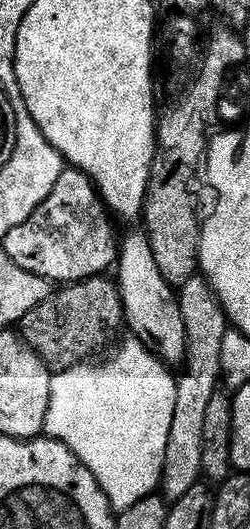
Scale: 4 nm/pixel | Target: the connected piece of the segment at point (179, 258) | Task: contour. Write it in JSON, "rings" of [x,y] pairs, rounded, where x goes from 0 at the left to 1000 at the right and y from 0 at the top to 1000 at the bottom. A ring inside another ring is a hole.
{"rings":[[[600,327],[584,348],[584,378],[568,382],[564,423],[592,459],[608,467],[608,490],[624,490],[624,505],[640,520],[684,543],[724,543],[752,535],[796,514],[792,507],[792,437],[800,410],[764,406],[740,397],[740,374],[728,350],[712,357],[648,357],[632,350],[632,327]],[[584,423],[584,425],[580,425]]]}

